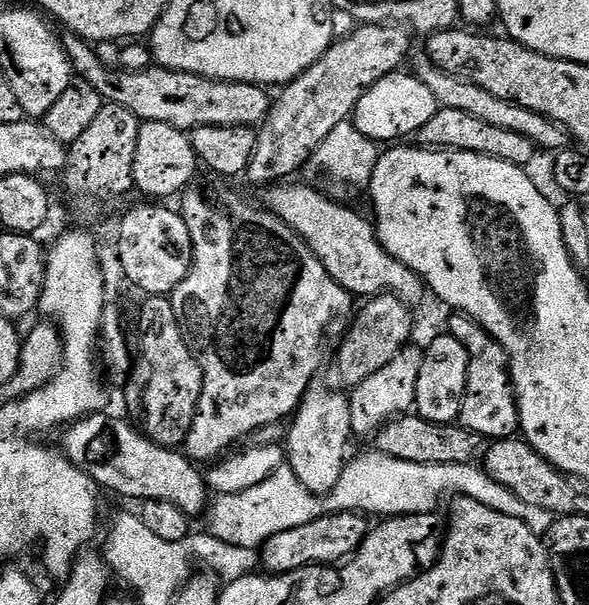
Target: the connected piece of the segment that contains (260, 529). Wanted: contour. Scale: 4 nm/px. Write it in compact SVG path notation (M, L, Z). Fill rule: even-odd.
M374 449L368 451L368 455L359 455L356 459L354 456L344 466L341 477L337 477L337 485L333 485L327 495L314 495L305 489L305 485L297 481L297 473L293 473L290 465L279 467L277 473L265 477L261 485L245 489L245 493L215 495L205 512L206 530L217 537L217 541L225 541L225 545L237 545L241 549L254 551L262 548L269 537L285 533L285 529L297 529L297 525L309 525L309 521L317 521L317 517L322 515L336 515L342 511L354 511L367 517L426 515L436 510L435 506L442 495L464 495L481 501L481 505L489 505L489 509L497 509L509 517L525 521L525 525L529 525L529 529L533 529L540 537L546 536L551 530L553 516L548 511L525 505L521 497L513 497L509 489L489 478L482 466L470 463L417 465L413 461L397 461L397 457L382 455Z

